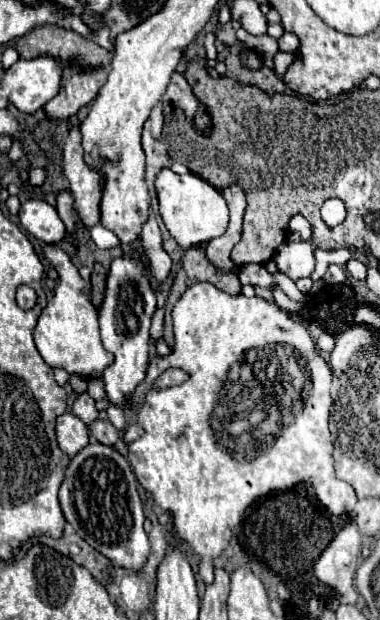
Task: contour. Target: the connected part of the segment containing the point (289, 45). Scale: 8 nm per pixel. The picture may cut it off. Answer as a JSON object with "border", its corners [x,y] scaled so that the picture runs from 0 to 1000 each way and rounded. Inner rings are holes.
{"border":[[[750,52],[739,61],[734,61],[734,81],[739,84],[776,84],[787,77],[787,65],[776,55],[761,55]]]}

